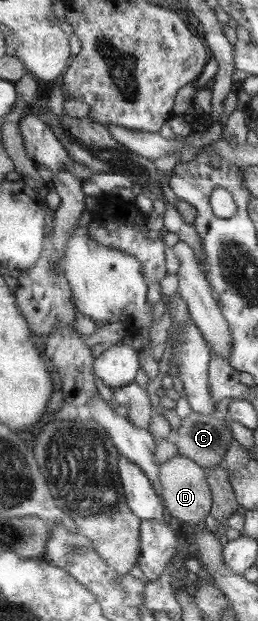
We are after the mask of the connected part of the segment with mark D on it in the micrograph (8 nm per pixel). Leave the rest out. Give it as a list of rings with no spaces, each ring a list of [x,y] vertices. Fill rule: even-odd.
[[[174,456],[164,463],[160,463],[161,471],[161,502],[169,518],[185,521],[188,525],[195,525],[204,519],[210,511],[211,491],[205,478],[205,470],[184,456]]]

